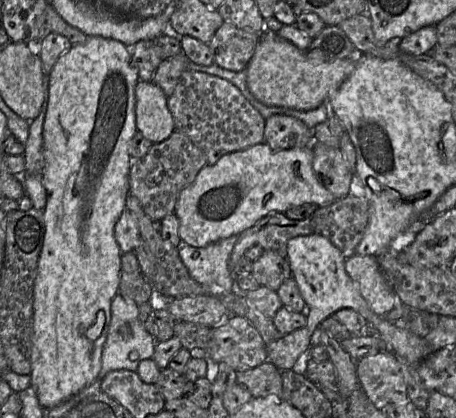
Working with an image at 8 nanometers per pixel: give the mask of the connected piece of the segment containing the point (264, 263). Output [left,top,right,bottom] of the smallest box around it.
[251,250,292,292]

